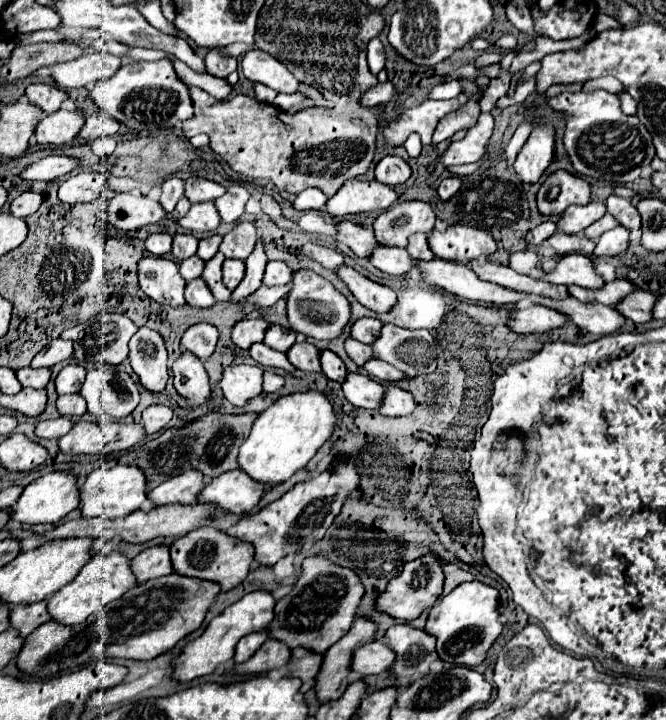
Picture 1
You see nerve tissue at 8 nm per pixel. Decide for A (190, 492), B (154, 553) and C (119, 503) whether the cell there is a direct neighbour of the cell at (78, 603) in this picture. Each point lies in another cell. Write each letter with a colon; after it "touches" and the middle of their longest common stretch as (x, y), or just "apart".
A: apart
B: touches (133, 571)
C: apart

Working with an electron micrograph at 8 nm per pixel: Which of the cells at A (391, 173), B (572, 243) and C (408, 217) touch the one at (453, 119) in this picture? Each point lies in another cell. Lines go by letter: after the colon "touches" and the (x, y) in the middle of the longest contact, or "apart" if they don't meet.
A: apart
B: apart
C: apart

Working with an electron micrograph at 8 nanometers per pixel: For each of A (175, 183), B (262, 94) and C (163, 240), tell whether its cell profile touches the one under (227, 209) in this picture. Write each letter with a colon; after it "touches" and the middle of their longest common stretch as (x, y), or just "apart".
A: apart
B: apart
C: apart

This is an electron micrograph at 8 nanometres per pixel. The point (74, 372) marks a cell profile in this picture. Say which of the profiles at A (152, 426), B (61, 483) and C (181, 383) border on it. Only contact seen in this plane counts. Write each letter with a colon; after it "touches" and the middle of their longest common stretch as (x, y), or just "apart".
A: apart
B: apart
C: apart

